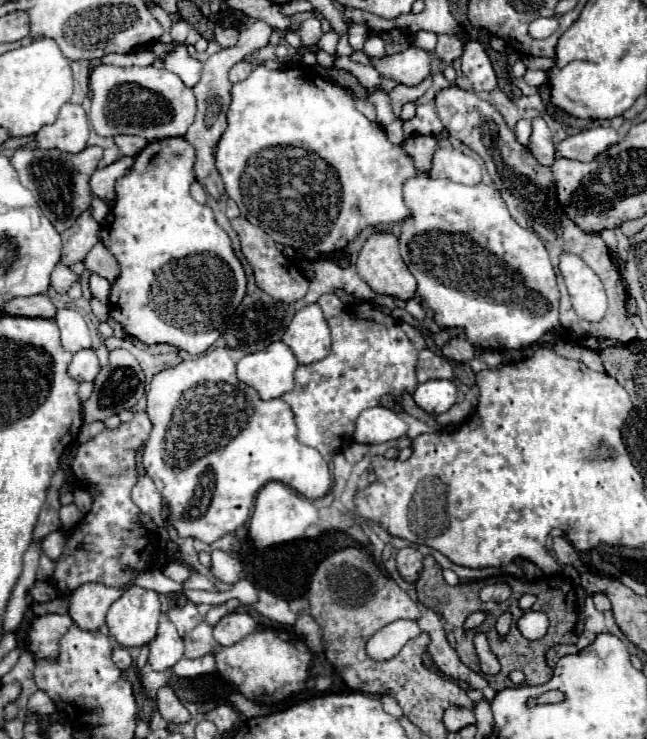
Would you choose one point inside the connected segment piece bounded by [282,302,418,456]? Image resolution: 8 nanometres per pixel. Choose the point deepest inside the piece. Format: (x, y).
(371, 356)

